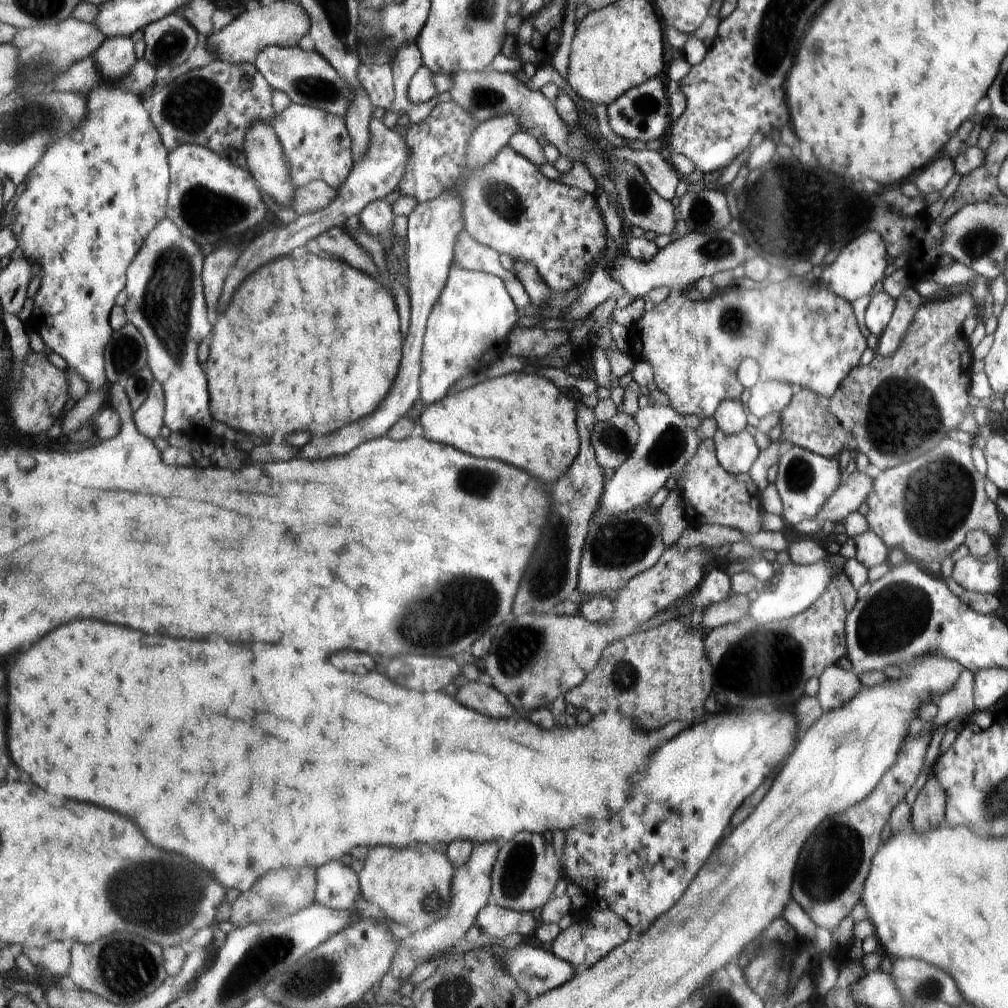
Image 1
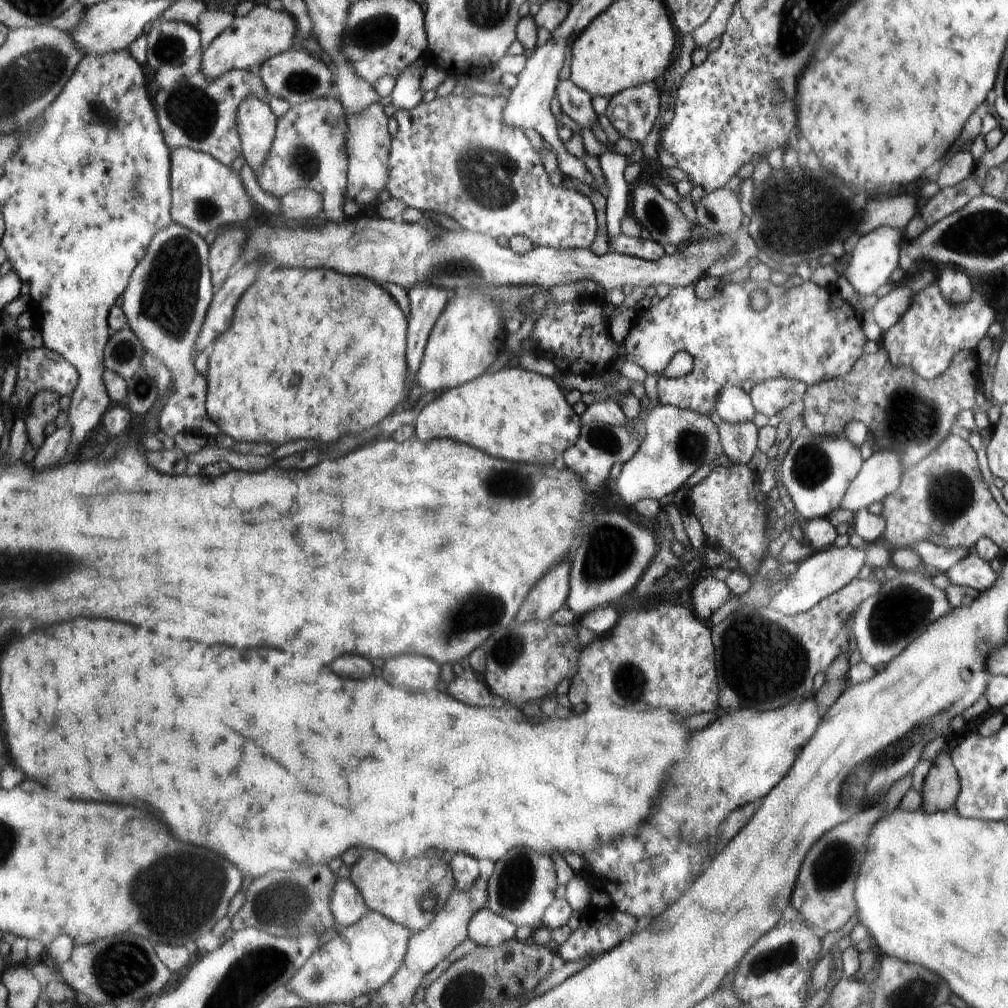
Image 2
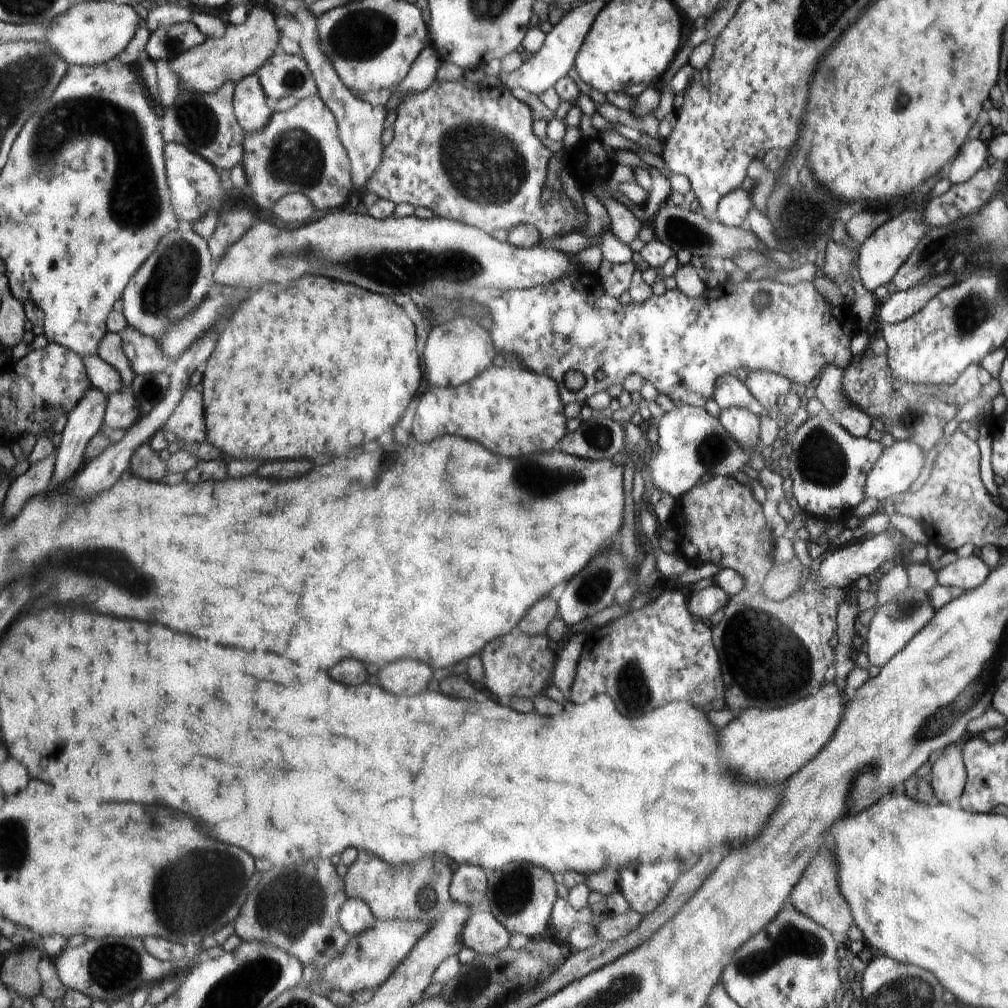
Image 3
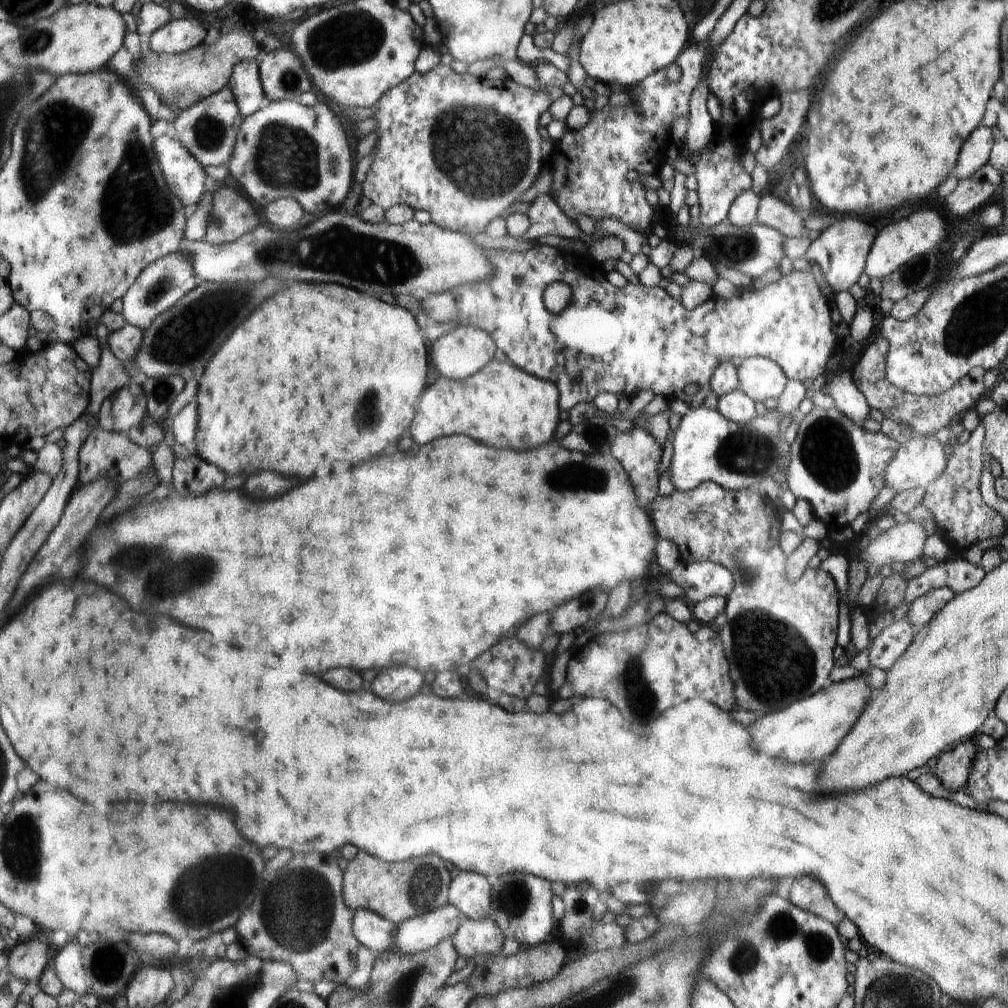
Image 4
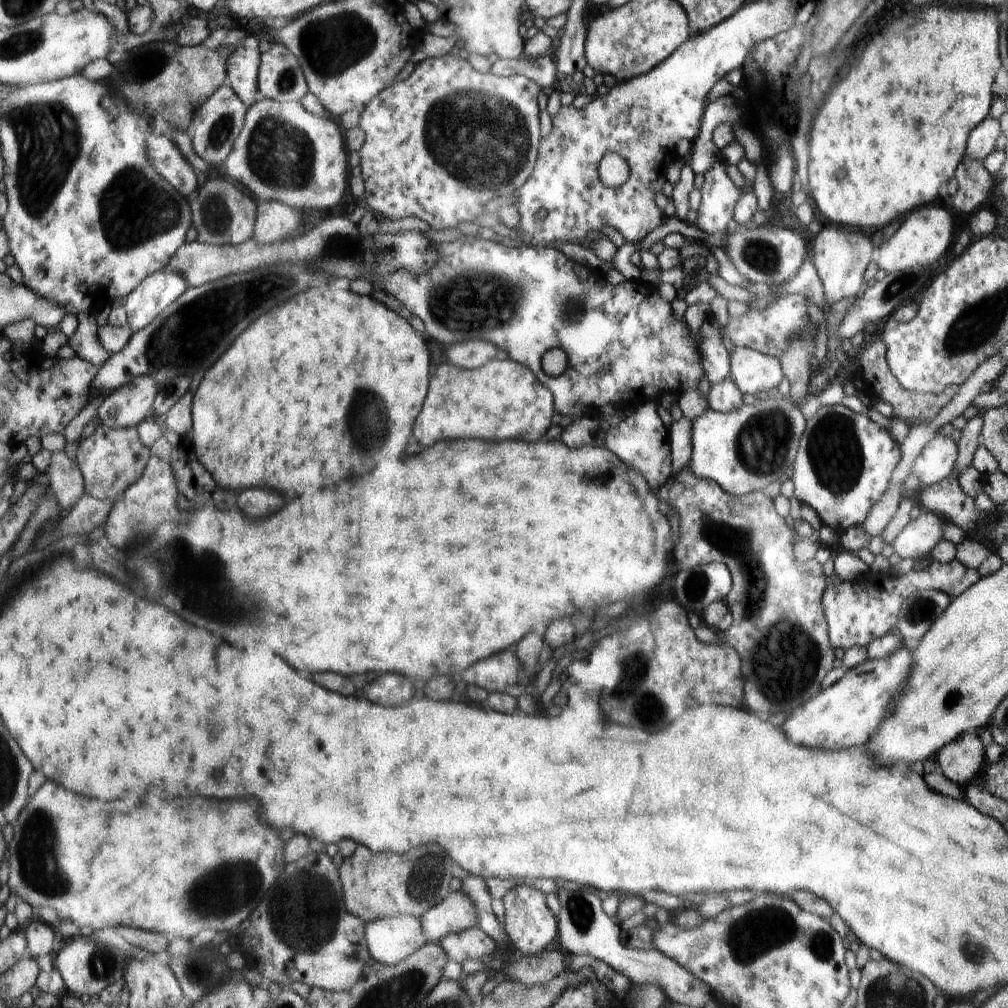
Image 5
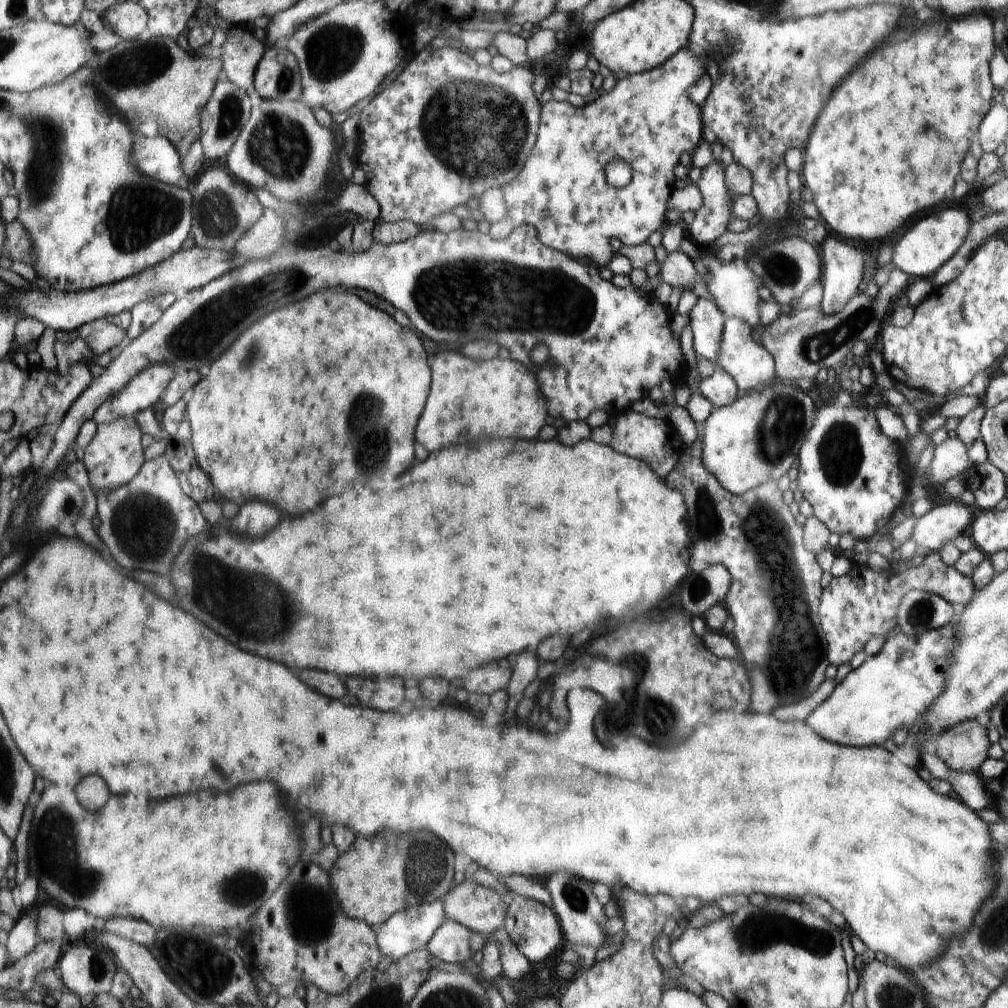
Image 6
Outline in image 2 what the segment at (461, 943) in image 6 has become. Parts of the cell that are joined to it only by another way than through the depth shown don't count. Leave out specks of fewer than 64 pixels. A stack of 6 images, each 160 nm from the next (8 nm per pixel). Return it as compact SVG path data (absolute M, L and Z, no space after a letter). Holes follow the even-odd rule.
M481 908L471 919L469 938L473 940L477 945L487 947L497 947L503 942L512 940L515 938L517 926L512 924L509 920L504 917L495 915L489 908Z

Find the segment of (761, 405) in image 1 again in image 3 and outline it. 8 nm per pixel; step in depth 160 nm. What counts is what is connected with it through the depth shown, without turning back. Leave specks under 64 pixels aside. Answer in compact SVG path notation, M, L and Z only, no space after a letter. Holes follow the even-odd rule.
M766 370L750 371L744 384L752 396L771 415L776 415L782 400L786 398L792 386L792 383L785 376Z

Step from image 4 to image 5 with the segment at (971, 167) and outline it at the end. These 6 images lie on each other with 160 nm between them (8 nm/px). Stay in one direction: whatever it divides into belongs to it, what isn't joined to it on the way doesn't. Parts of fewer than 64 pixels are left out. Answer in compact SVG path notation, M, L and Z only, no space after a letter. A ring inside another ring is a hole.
M988 117L980 122L968 136L965 157L983 162L995 150L1000 132L999 120Z

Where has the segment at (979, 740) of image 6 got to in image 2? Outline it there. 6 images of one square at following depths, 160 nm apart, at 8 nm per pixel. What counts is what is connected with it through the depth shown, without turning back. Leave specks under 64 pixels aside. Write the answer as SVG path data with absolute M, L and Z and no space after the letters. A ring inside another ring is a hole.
M947 751L938 753L931 763L921 791L922 810L927 813L947 811L955 806L961 791L961 782L951 754Z

